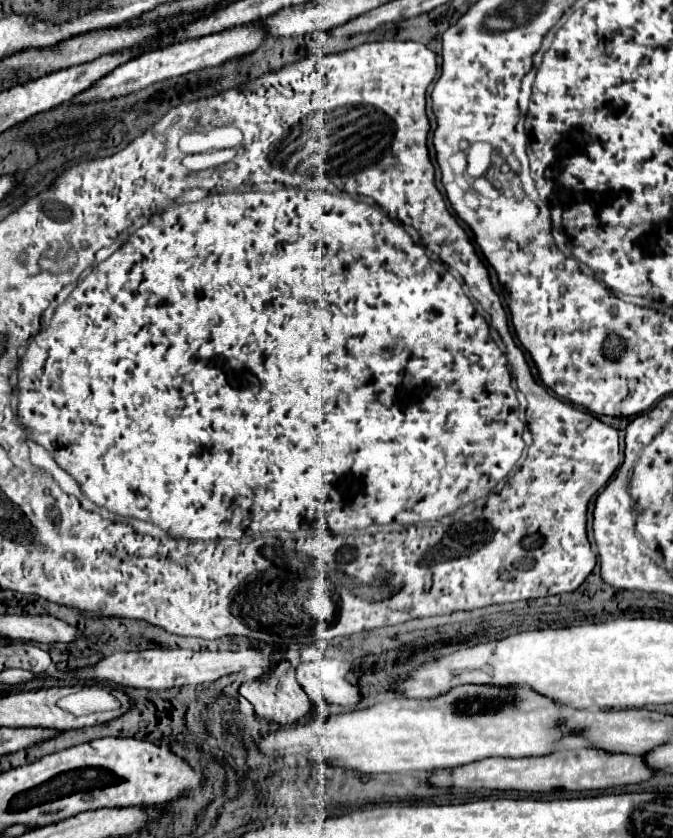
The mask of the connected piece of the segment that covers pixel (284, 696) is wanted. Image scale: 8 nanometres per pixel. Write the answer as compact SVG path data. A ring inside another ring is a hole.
M280 663L264 681L256 681L256 683L244 683L240 687L240 695L246 697L254 709L256 709L256 715L262 717L262 719L268 719L272 723L278 723L278 725L290 725L290 723L296 723L304 717L308 717L312 711L314 711L314 703L312 699L302 691L302 687L296 683L294 679L294 671L288 663Z

